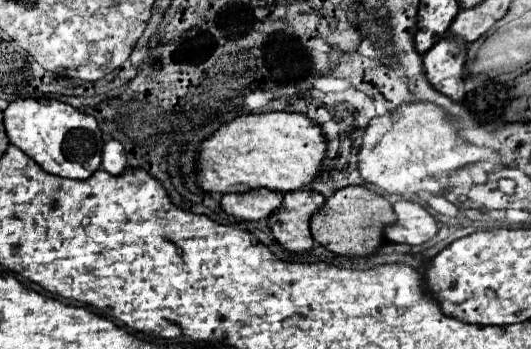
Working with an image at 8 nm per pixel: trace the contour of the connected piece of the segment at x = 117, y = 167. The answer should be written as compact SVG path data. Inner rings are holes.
M110 139L102 151L102 169L110 175L120 175L126 169L126 153L122 143Z

